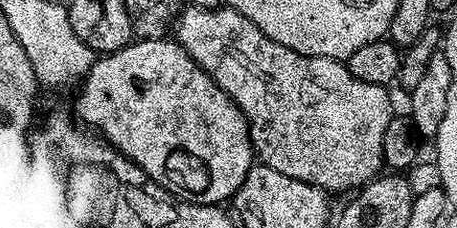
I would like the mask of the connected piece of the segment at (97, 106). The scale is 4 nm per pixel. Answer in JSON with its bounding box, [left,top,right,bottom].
[77,38,255,205]

